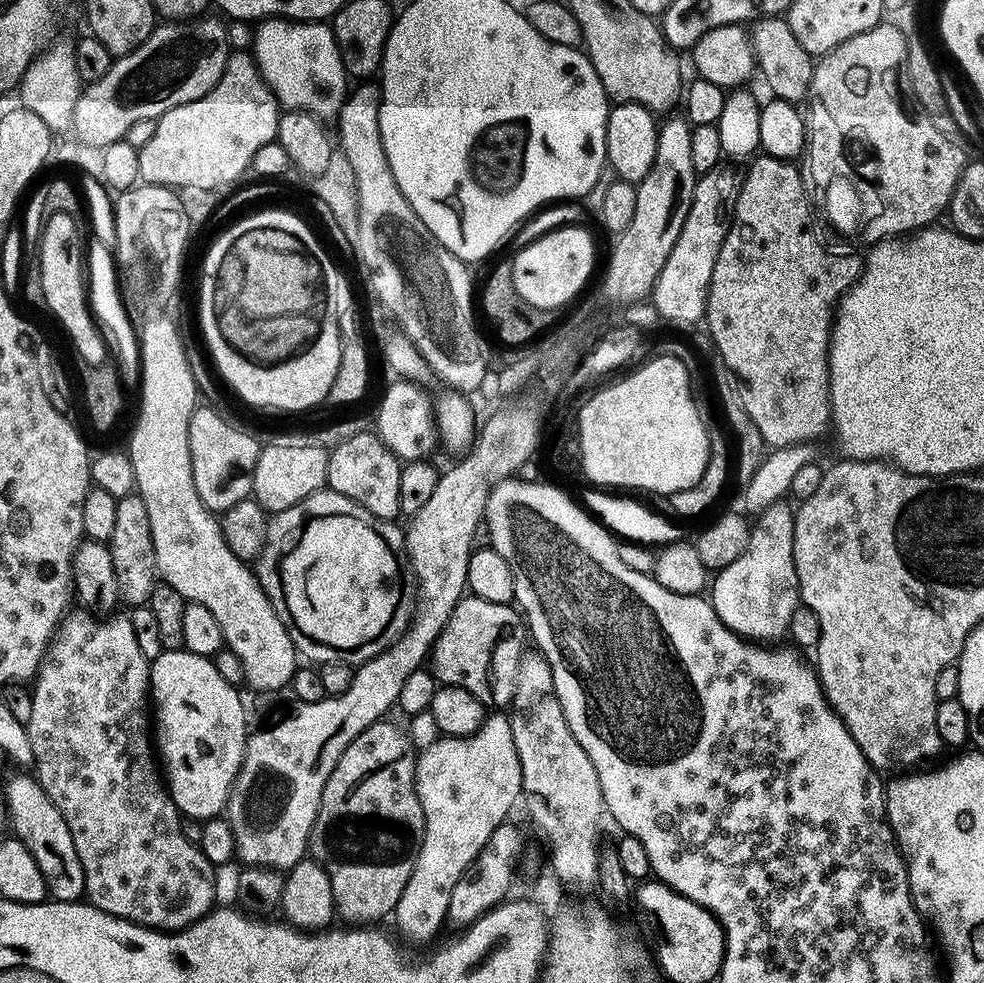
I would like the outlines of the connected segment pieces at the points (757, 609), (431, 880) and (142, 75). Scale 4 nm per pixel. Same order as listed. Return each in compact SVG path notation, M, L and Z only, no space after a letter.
M777 502L765 509L755 521L752 537L745 553L732 564L715 573L710 584L710 603L718 614L720 621L744 637L748 642L780 642L792 624L792 615L796 607L801 607L800 579L796 573L794 560L794 540L796 538L796 514L793 505L788 502Z
M504 713L487 715L482 727L472 735L439 737L424 752L417 755L415 768L415 790L424 818L423 840L416 854L414 870L410 880L396 903L392 918L400 930L399 935L412 942L424 942L436 935L447 921L450 895L458 879L476 860L494 830L509 819L509 812L521 799L521 763L515 743L510 718Z
M201 15L199 19L192 18L187 22L157 23L146 38L146 42L139 44L128 55L113 59L105 73L97 80L89 83L77 99L71 129L74 135L76 134L77 141L80 144L89 144L104 149L111 143L124 140L127 137L127 132L136 123L146 120L155 121L166 110L186 102L197 101L198 98L204 97L206 93L212 90L228 67L228 57L230 57L232 50L226 39L225 21L219 15L216 15L217 17L208 15Z

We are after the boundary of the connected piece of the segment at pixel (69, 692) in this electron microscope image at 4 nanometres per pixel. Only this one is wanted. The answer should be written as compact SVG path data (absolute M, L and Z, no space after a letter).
M87 610L79 611L69 611L60 621L59 628L56 629L48 644L48 652L40 663L40 670L34 677L36 688L31 689L34 710L30 710L30 722L27 724L31 749L34 750L36 759L34 775L39 780L42 790L50 794L50 802L54 802L58 810L62 810L62 818L66 818L66 826L70 826L70 838L74 838L74 850L78 850L78 862L82 862L84 871L84 896L87 903L106 914L128 920L131 924L140 924L143 928L155 928L161 932L178 932L182 928L189 928L196 920L200 920L207 912L211 912L217 903L217 869L203 855L200 848L187 841L185 835L182 834L182 830L179 829L182 813L168 795L167 787L162 783L162 776L158 771L158 760L154 755L154 744L150 739L152 669L150 661L142 654L142 649L138 646L130 615L108 614L101 618Z

